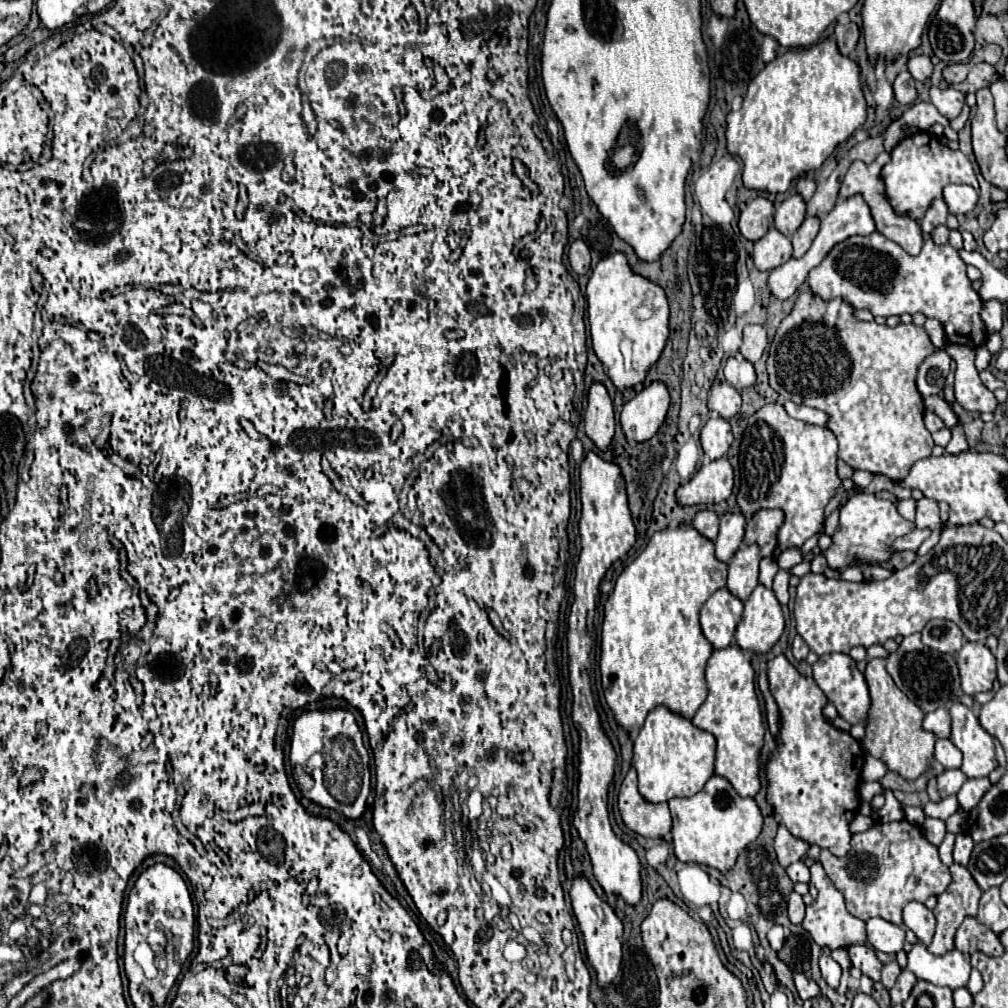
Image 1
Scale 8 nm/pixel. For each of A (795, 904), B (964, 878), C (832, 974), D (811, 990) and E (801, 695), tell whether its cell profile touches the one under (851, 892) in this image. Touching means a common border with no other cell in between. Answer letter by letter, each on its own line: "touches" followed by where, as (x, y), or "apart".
A: apart
B: touches (948, 884)
C: apart
D: apart
E: touches (837, 855)

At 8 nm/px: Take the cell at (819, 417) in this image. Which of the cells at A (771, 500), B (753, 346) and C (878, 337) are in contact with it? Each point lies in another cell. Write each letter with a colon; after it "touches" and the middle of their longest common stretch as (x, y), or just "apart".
A: touches (800, 419)
B: apart
C: touches (812, 407)

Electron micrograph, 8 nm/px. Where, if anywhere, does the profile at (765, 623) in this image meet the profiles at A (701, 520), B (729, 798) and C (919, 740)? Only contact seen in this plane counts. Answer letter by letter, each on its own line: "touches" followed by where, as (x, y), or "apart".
A: apart
B: apart
C: apart

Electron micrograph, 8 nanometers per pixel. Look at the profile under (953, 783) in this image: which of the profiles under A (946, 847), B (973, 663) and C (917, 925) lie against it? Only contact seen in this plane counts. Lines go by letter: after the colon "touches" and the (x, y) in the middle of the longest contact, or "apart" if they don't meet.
A: apart
B: apart
C: apart

